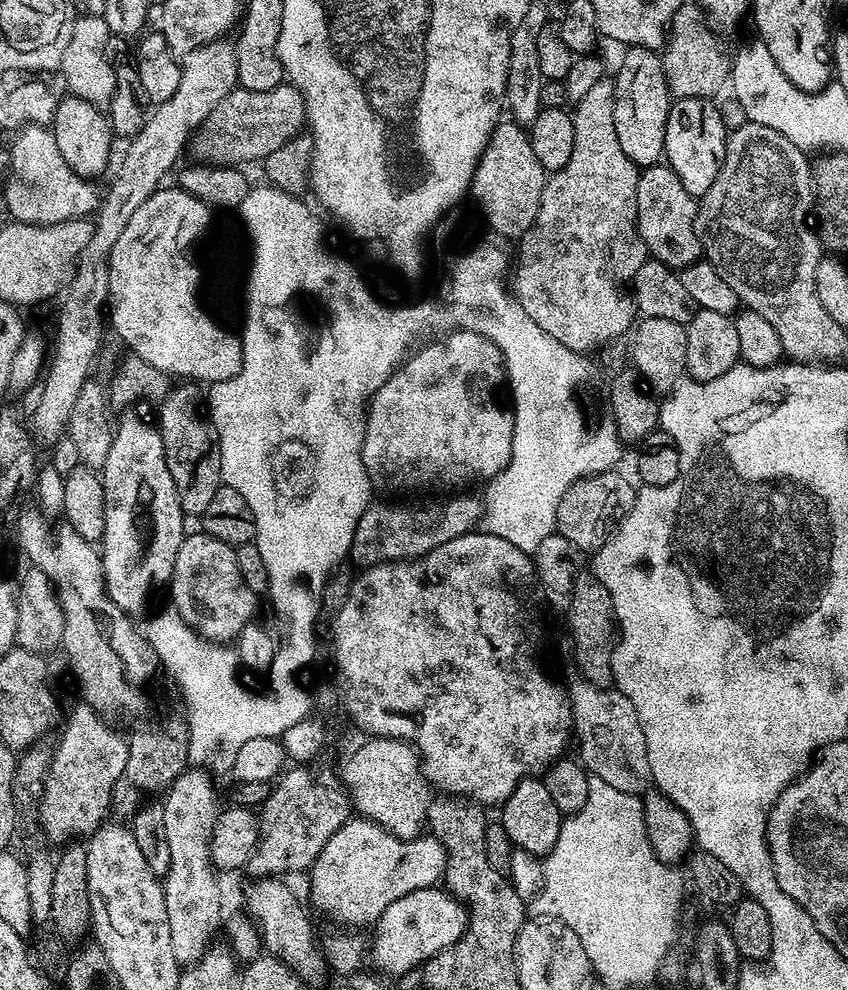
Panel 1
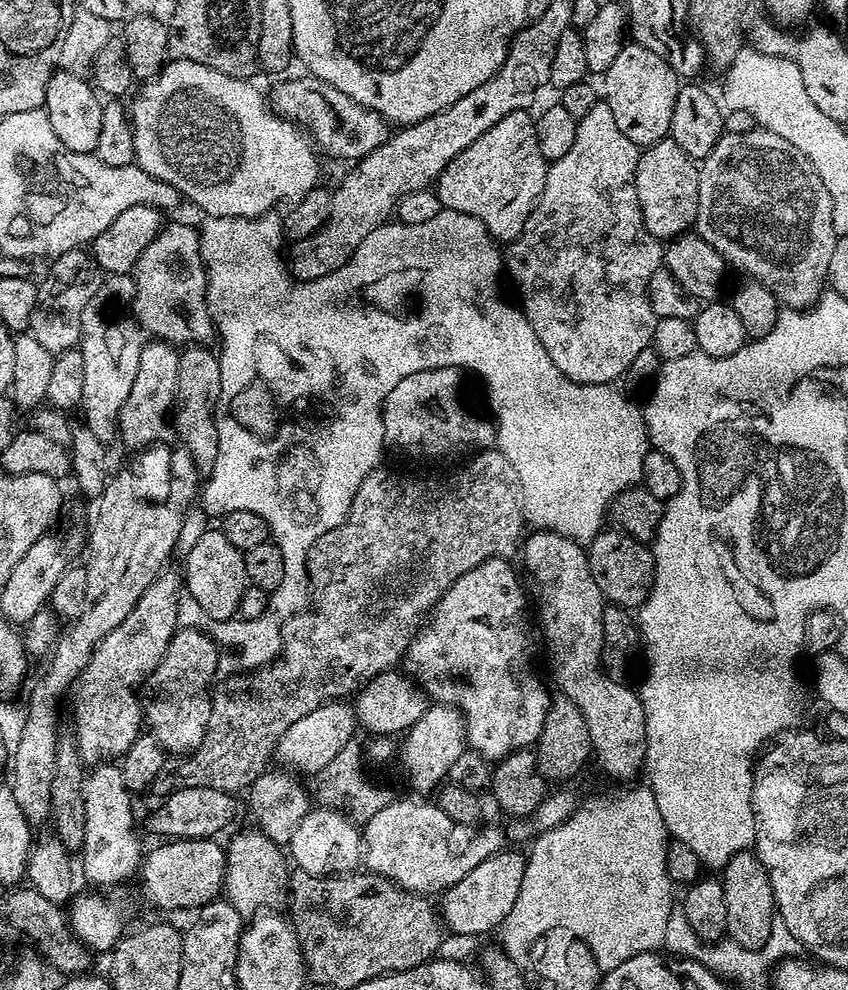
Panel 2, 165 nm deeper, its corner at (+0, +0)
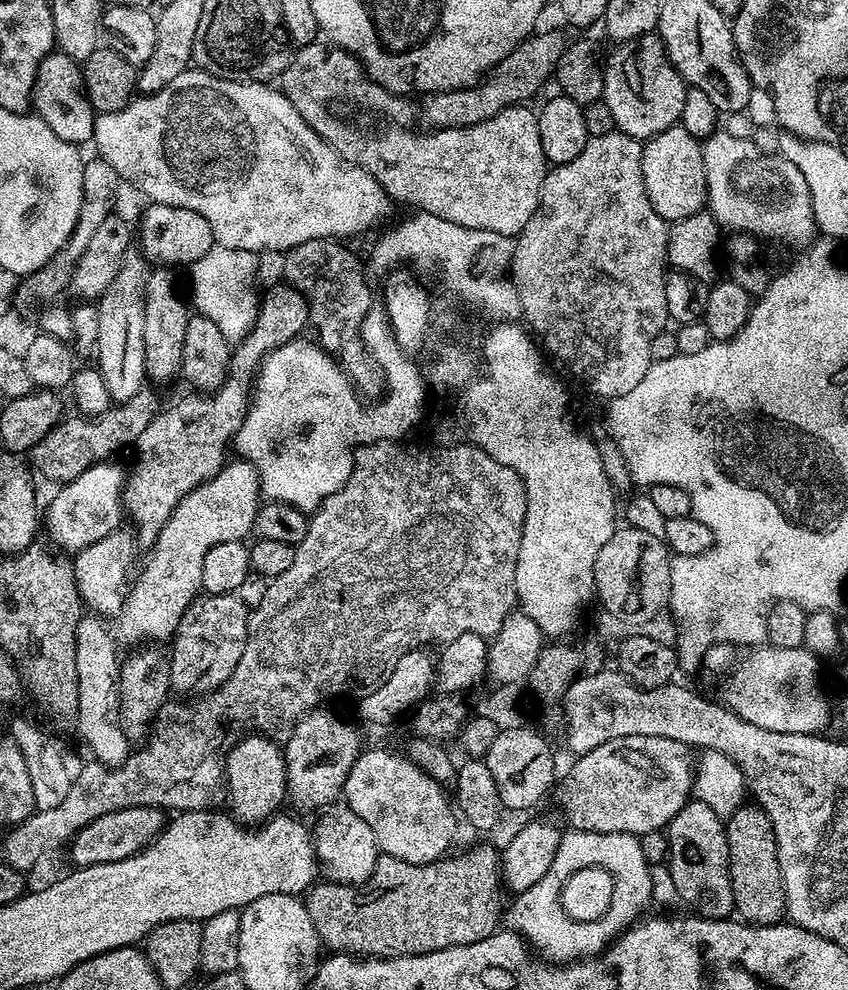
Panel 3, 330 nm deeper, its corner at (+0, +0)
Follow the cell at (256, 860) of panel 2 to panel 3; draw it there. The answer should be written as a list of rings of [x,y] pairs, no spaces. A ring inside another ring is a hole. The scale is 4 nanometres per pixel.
[[[251,734],[245,736],[234,745],[233,749],[226,755],[226,784],[230,789],[232,787],[232,808],[230,812],[233,817],[239,818],[244,822],[256,820],[255,822],[264,822],[277,815],[281,811],[280,803],[286,800],[288,790],[288,763],[284,761],[283,747],[275,744],[273,737],[268,734]]]

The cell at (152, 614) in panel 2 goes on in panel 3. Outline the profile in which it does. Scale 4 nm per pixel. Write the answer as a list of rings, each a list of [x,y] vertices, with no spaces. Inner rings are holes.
[[[236,458],[236,461],[225,463],[214,478],[210,478],[205,484],[199,484],[172,511],[172,516],[166,526],[156,537],[154,551],[156,557],[144,568],[144,573],[131,585],[127,599],[118,617],[120,623],[119,639],[121,640],[146,640],[142,642],[167,641],[175,633],[180,619],[188,612],[188,607],[196,599],[202,588],[202,562],[206,554],[214,546],[222,542],[234,542],[244,540],[247,532],[253,531],[256,522],[256,512],[262,503],[262,489],[260,487],[260,475],[256,473],[256,468],[249,460]]]

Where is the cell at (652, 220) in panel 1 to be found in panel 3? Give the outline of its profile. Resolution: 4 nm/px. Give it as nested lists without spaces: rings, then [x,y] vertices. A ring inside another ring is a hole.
[[[683,126],[662,130],[643,145],[642,178],[650,206],[663,220],[675,222],[705,211],[708,202],[704,149],[701,141]]]

